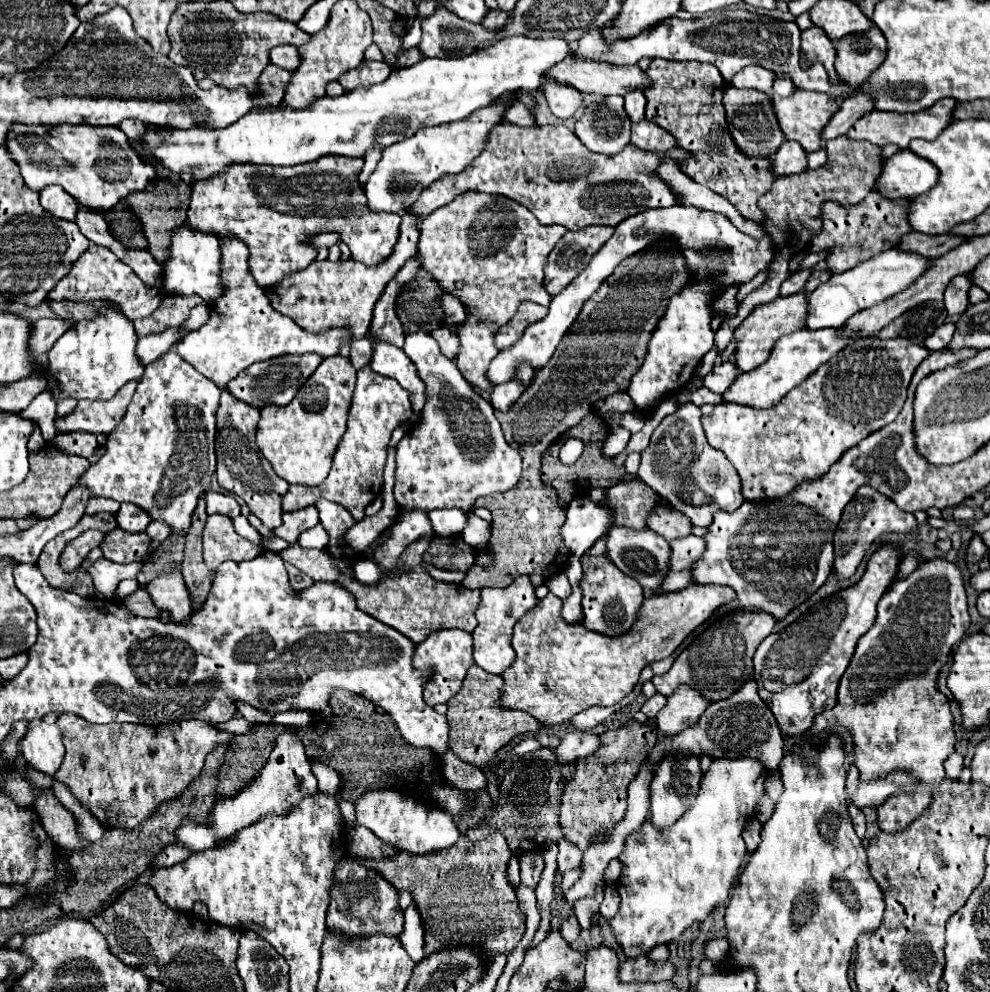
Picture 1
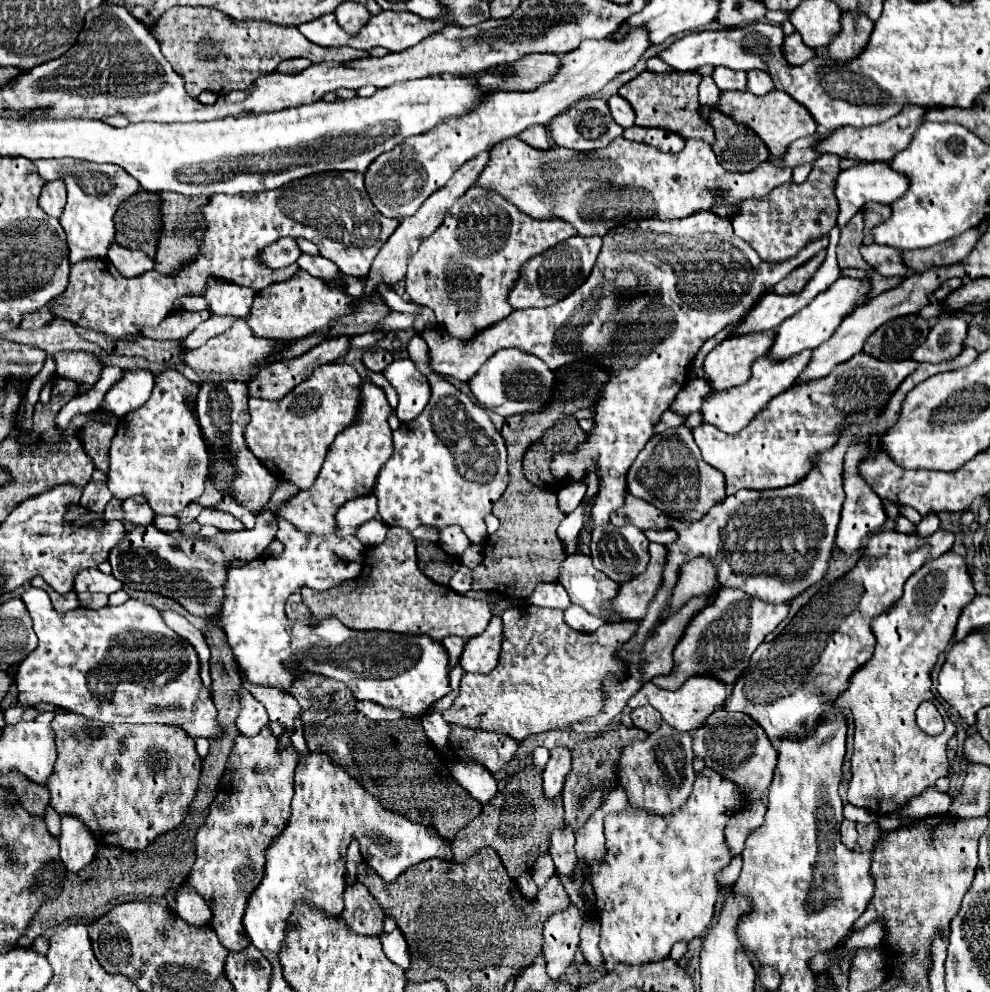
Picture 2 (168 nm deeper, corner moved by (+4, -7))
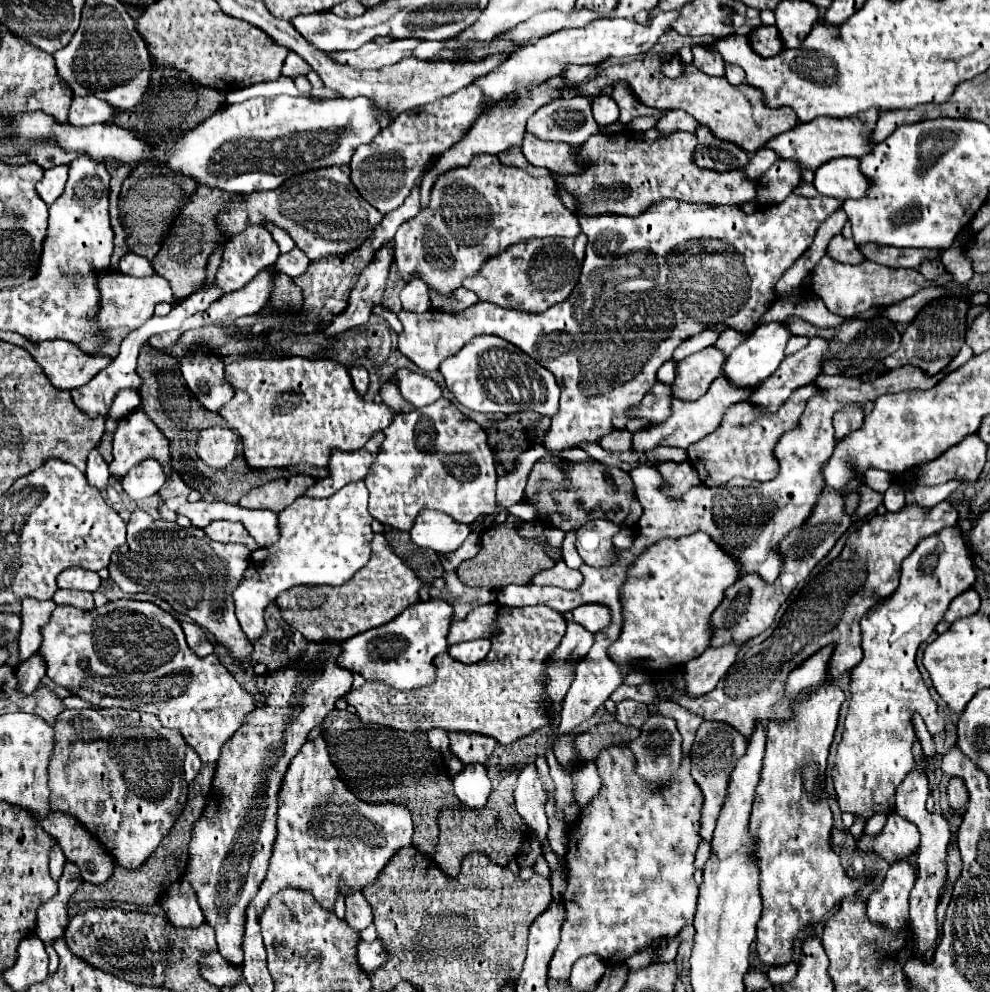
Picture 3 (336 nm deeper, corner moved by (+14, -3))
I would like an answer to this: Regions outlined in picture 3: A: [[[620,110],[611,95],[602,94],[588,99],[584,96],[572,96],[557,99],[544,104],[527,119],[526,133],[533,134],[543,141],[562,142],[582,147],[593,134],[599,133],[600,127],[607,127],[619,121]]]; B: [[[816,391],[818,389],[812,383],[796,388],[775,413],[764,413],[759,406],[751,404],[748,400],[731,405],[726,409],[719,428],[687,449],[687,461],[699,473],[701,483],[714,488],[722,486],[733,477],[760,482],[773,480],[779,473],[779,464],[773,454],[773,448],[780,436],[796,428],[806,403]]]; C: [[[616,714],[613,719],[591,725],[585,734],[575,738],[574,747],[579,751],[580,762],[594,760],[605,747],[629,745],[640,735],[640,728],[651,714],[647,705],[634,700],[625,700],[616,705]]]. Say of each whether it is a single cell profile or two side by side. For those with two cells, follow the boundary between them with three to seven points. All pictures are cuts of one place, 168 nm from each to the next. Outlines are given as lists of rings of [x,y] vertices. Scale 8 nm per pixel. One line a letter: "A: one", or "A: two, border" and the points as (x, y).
A: two, border (590, 99), (592, 117), (600, 126)
B: one
C: two, border (612, 719), (625, 725), (633, 725), (639, 729)

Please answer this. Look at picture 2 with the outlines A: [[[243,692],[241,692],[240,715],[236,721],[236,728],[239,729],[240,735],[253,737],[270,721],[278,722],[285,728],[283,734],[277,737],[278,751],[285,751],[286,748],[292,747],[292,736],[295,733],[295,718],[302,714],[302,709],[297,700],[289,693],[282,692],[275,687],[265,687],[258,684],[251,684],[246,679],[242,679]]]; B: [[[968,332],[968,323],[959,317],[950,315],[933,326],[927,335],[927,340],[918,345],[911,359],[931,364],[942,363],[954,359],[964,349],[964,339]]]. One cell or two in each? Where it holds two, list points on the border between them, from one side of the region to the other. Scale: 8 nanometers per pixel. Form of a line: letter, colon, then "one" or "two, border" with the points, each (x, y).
A: two, border (245, 691), (247, 690), (266, 709), (270, 720)
B: one

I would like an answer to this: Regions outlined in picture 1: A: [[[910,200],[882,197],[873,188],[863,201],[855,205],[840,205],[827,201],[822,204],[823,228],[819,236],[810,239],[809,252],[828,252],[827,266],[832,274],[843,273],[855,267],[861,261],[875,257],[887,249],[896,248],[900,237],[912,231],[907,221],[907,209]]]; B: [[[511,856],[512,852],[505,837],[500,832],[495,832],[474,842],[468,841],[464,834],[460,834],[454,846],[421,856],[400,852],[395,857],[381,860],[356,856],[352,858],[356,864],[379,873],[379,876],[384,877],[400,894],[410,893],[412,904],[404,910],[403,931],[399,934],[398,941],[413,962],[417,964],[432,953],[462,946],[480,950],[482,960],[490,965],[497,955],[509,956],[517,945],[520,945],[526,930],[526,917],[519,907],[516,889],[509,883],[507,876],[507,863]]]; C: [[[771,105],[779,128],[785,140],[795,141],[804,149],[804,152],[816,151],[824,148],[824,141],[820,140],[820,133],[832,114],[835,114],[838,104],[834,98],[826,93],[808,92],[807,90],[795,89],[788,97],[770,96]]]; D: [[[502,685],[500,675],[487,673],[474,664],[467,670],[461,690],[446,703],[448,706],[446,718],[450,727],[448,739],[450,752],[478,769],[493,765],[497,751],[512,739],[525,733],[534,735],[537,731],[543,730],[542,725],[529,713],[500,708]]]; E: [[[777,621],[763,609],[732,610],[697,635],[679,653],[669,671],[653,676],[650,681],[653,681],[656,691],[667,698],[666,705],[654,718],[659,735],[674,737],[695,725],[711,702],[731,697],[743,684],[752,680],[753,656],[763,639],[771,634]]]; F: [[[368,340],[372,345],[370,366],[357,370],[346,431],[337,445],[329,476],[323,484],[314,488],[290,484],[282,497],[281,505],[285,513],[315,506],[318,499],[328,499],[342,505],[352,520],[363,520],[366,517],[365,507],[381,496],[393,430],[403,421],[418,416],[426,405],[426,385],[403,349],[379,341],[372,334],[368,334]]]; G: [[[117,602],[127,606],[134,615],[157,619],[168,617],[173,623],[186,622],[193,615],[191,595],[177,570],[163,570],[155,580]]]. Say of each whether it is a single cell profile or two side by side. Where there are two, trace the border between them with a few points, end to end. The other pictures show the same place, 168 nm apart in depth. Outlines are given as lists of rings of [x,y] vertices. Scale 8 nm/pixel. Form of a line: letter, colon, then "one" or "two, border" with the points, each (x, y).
A: one
B: two, border (412, 904), (422, 923), (423, 951), (426, 955)
C: one
D: one
E: two, border (665, 697), (681, 683), (690, 683), (712, 701)
F: two, border (370, 365), (377, 372), (392, 377), (407, 392), (411, 411), (415, 415)
G: two, border (142, 587), (150, 595), (153, 603), (167, 616)

